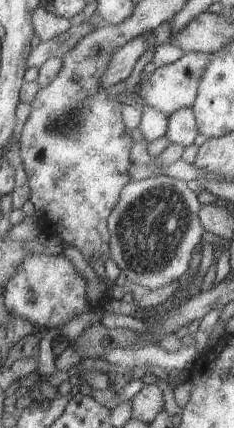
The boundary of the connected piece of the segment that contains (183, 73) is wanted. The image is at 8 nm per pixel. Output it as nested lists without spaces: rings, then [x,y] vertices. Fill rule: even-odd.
[[[187,52],[173,63],[156,67],[155,71],[141,83],[141,89],[139,89],[139,97],[143,106],[155,107],[157,111],[161,111],[166,116],[181,107],[191,107],[207,61],[209,61],[209,55],[205,52]]]

